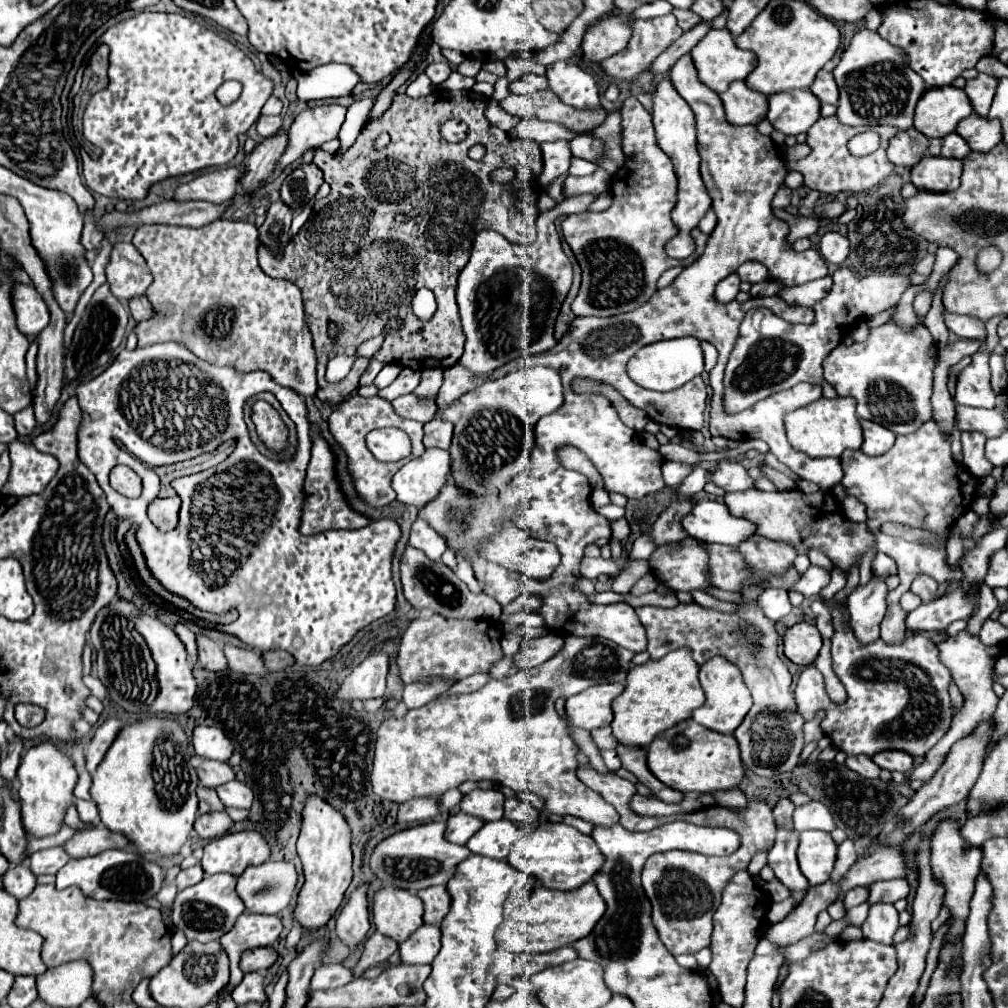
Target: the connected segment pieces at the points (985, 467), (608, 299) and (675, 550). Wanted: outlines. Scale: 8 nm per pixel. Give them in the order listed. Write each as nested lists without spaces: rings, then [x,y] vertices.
[[[963,432],[961,444],[963,452],[963,465],[975,473],[975,477],[983,479],[991,475],[991,463],[985,458],[985,444],[987,438],[979,432]]]
[[[631,95],[623,101],[621,115],[625,165],[611,179],[611,207],[601,213],[585,211],[581,215],[569,215],[561,225],[565,241],[583,269],[581,291],[571,305],[575,315],[611,317],[637,309],[651,299],[657,291],[657,279],[667,269],[679,265],[687,267],[697,261],[709,239],[709,235],[693,229],[691,237],[697,243],[695,253],[681,261],[667,257],[663,247],[679,233],[671,219],[671,211],[677,203],[677,175],[671,159],[655,141],[651,113],[637,101],[637,97]]]
[[[687,537],[677,545],[657,547],[649,561],[657,581],[673,591],[705,591],[709,587],[707,551],[697,539]]]

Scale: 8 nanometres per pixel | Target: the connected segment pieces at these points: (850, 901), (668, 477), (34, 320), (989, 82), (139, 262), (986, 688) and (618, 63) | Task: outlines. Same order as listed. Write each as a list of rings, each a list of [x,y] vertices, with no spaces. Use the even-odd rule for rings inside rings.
[[[861,887],[861,889],[851,889],[849,893],[845,893],[843,897],[843,903],[845,903],[845,909],[851,909],[859,903],[865,903],[867,901],[867,889]]]
[[[665,461],[663,463],[663,479],[669,487],[677,487],[689,473],[691,473],[691,465],[685,463],[673,463],[673,461]]]
[[[17,283],[13,287],[13,307],[17,315],[17,329],[27,337],[39,335],[51,321],[49,307],[33,285]]]
[[[979,73],[975,79],[967,81],[965,93],[969,95],[975,113],[979,113],[983,117],[989,113],[989,105],[993,101],[995,87],[997,87],[997,79],[991,75],[985,75],[985,73]]]
[[[123,241],[113,243],[105,275],[107,283],[113,289],[113,295],[121,301],[129,301],[129,297],[139,297],[147,291],[151,283],[149,267],[141,253],[131,243]]]
[[[957,633],[955,637],[947,637],[945,641],[939,641],[937,643],[937,649],[939,649],[939,659],[941,663],[951,671],[953,675],[953,681],[957,683],[957,687],[961,689],[961,693],[969,693],[969,701],[963,705],[961,713],[953,719],[949,731],[945,733],[945,737],[931,749],[927,751],[927,755],[923,757],[923,761],[911,771],[909,779],[919,779],[919,781],[929,781],[933,777],[933,773],[941,767],[943,763],[943,757],[947,755],[947,751],[951,749],[951,745],[955,741],[959,741],[961,737],[965,737],[967,733],[973,731],[973,727],[983,721],[983,719],[989,719],[993,717],[995,713],[995,707],[997,707],[997,695],[993,693],[991,685],[993,685],[993,679],[989,677],[989,669],[993,669],[997,657],[1003,653],[1003,645],[995,645],[995,647],[987,647],[979,641],[979,637],[969,637],[967,633]]]
[[[673,13],[669,15],[663,15],[663,17],[653,17],[653,19],[637,19],[633,23],[633,35],[627,43],[627,49],[625,51],[619,51],[615,55],[611,55],[609,59],[601,61],[601,67],[605,69],[605,73],[609,73],[611,77],[617,77],[617,79],[629,79],[633,81],[633,77],[637,77],[641,71],[647,71],[651,61],[663,53],[665,47],[669,47],[669,43],[673,43],[675,39],[679,39],[683,35],[681,27],[677,25],[677,19]]]

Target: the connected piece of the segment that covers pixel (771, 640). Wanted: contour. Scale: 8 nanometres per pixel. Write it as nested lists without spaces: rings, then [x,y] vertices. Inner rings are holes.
[[[753,535],[749,541],[739,543],[737,551],[743,555],[747,567],[751,569],[751,577],[743,581],[741,597],[743,603],[739,603],[739,609],[735,611],[737,619],[727,619],[727,613],[721,613],[717,609],[701,607],[697,603],[679,603],[673,609],[663,607],[637,607],[635,613],[641,621],[641,625],[647,631],[649,639],[649,655],[653,661],[665,657],[669,651],[679,647],[689,647],[693,651],[693,659],[697,665],[703,665],[715,655],[723,655],[727,661],[739,667],[745,685],[751,691],[753,707],[745,715],[745,721],[737,727],[735,739],[739,741],[741,749],[741,761],[745,767],[755,771],[761,777],[773,777],[779,773],[791,771],[799,763],[799,753],[803,751],[805,739],[803,739],[803,723],[791,683],[793,677],[789,673],[789,667],[779,659],[777,655],[777,639],[779,633],[775,629],[775,621],[763,615],[763,611],[757,605],[757,597],[765,591],[763,583],[769,575],[785,573],[795,557],[797,551],[791,545],[769,541],[767,537]]]

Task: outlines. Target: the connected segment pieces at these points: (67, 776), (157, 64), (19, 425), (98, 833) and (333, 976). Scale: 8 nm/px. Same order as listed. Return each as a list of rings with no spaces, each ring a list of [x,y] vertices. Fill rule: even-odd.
[[[43,741],[33,745],[21,759],[17,769],[19,777],[19,797],[21,797],[21,817],[27,835],[45,837],[59,831],[67,805],[73,801],[73,787],[77,783],[77,771],[71,757],[61,751],[53,741]]]
[[[145,11],[145,13],[139,13],[115,27],[109,28],[109,31],[100,38],[100,42],[109,45],[109,85],[103,90],[94,94],[86,109],[85,115],[83,115],[83,127],[85,127],[85,137],[103,149],[101,153],[101,159],[91,159],[87,153],[83,153],[83,167],[91,167],[95,163],[99,163],[99,167],[91,169],[91,171],[85,171],[85,181],[87,181],[87,187],[95,193],[101,193],[105,197],[111,197],[111,199],[125,199],[125,201],[137,201],[137,199],[145,199],[149,195],[149,189],[167,179],[167,177],[177,177],[177,175],[185,175],[185,173],[193,173],[193,171],[201,171],[205,167],[219,167],[219,165],[227,165],[235,155],[237,155],[237,137],[239,133],[247,131],[255,121],[257,121],[261,115],[261,109],[265,105],[265,101],[269,99],[274,90],[273,81],[269,81],[263,73],[259,73],[253,65],[253,61],[237,47],[233,45],[231,41],[219,37],[217,33],[213,31],[207,31],[205,27],[201,27],[199,23],[183,17],[183,15],[173,15],[173,13],[153,13],[153,11]],[[229,79],[235,79],[235,81],[241,81],[243,83],[242,92],[237,101],[233,101],[231,105],[221,105],[215,97],[215,89],[223,83],[223,81],[229,81]]]
[[[33,407],[19,411],[17,415],[13,415],[13,419],[15,419],[15,429],[17,429],[19,437],[29,437],[33,433],[33,429],[35,429],[35,423],[33,423]]]
[[[97,827],[97,829],[75,833],[65,843],[65,851],[69,853],[69,857],[77,859],[77,857],[97,855],[105,849],[129,849],[129,845],[131,843],[123,833],[113,833],[107,827]]]
[[[327,963],[319,965],[311,979],[311,989],[335,989],[345,983],[353,981],[353,975],[341,963]]]

